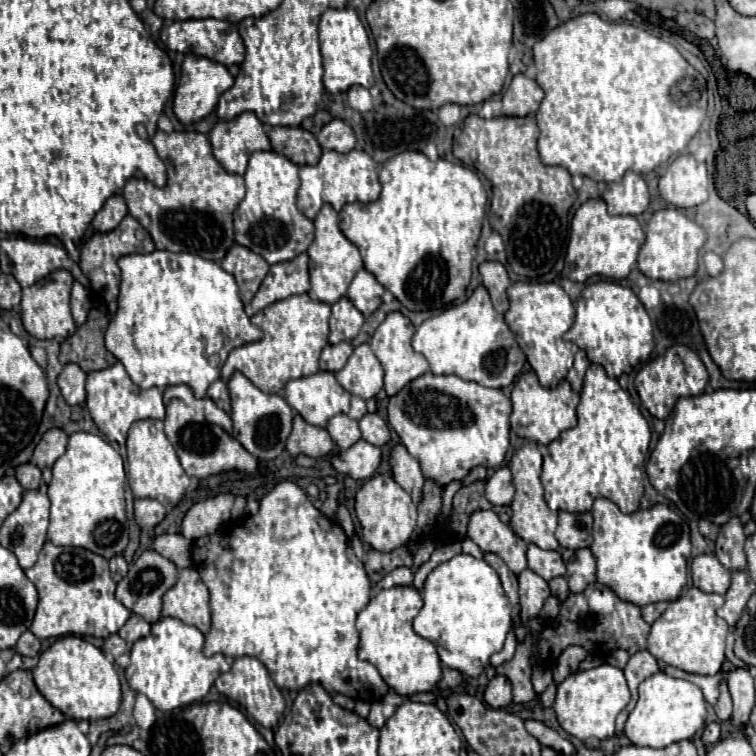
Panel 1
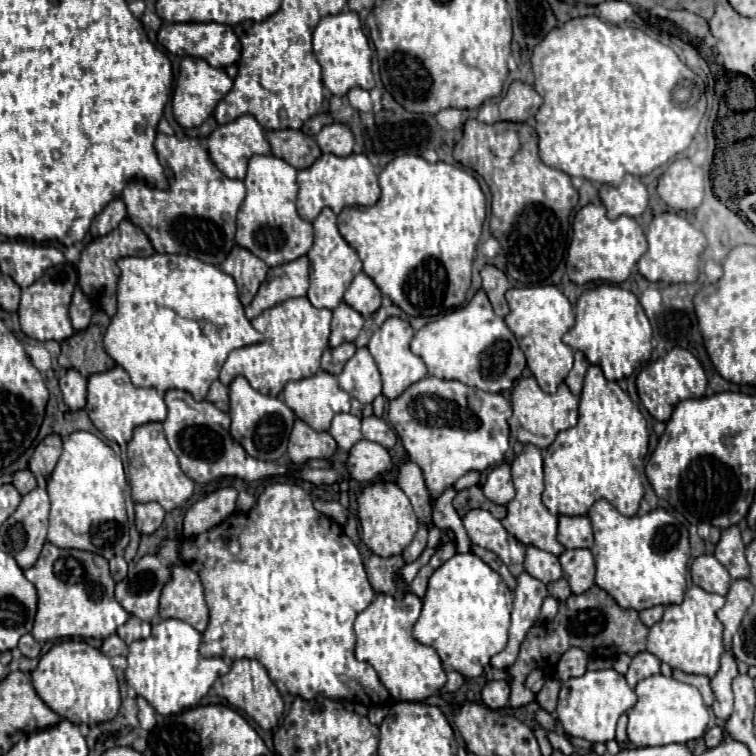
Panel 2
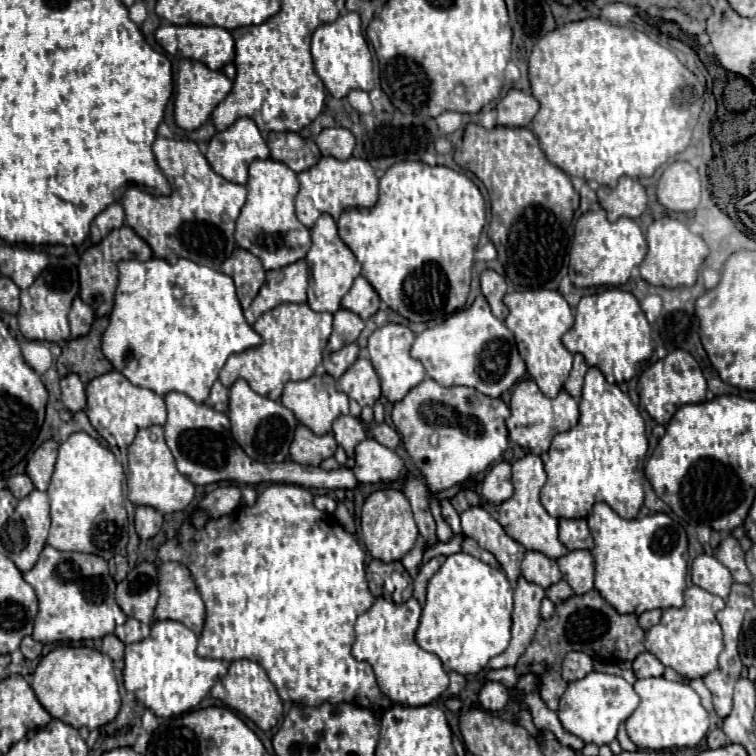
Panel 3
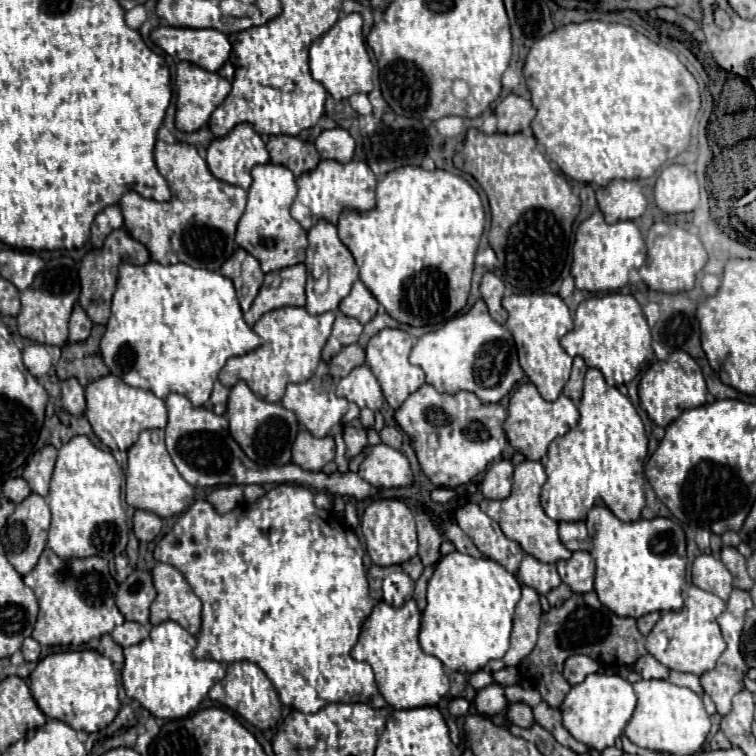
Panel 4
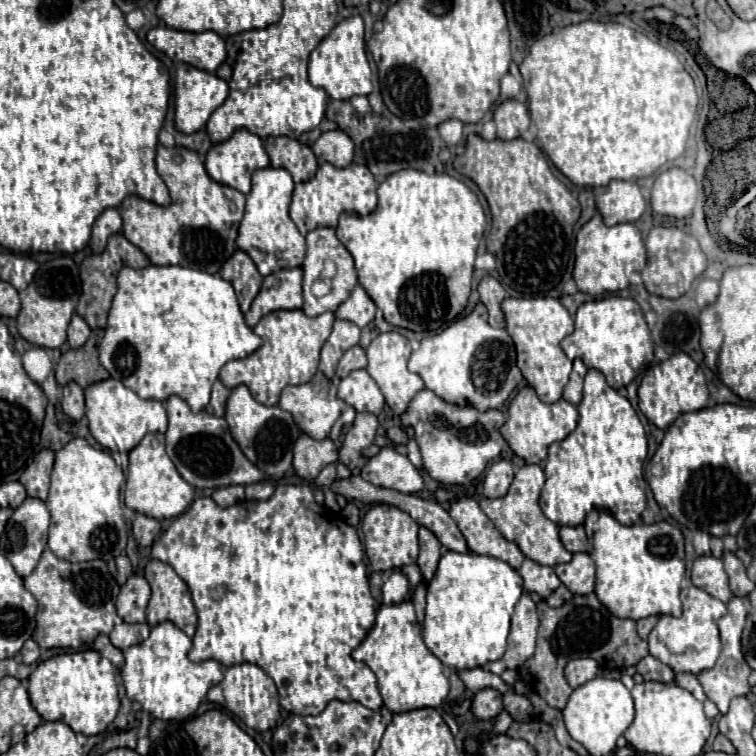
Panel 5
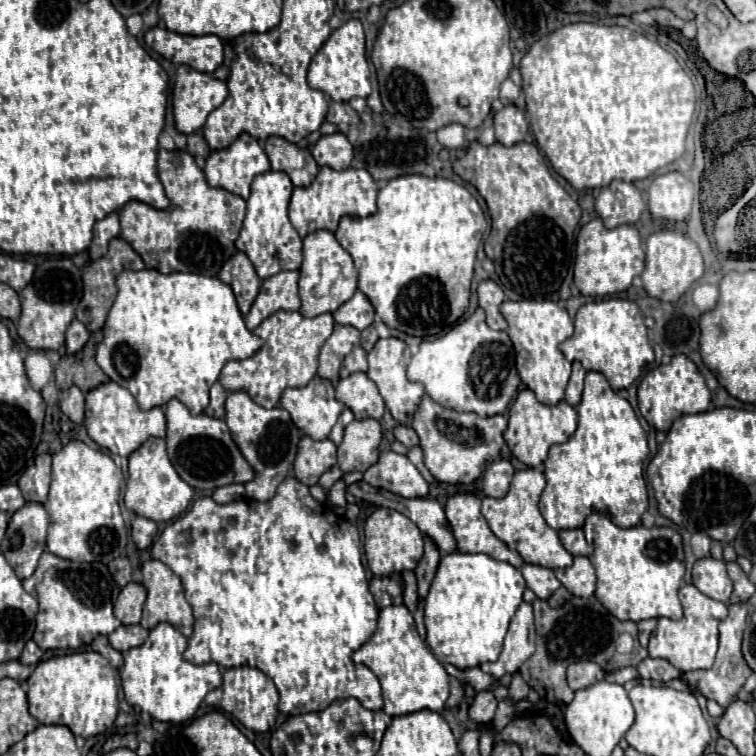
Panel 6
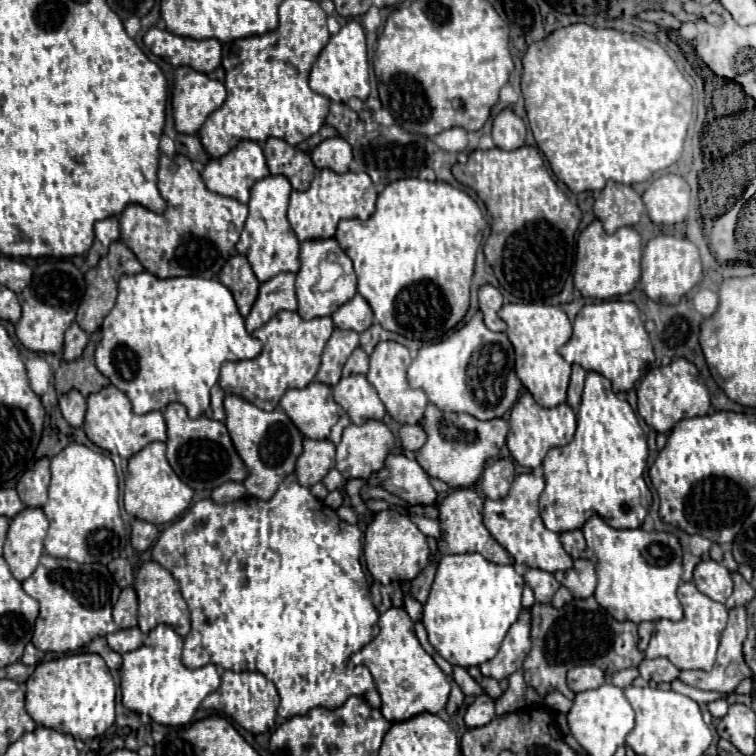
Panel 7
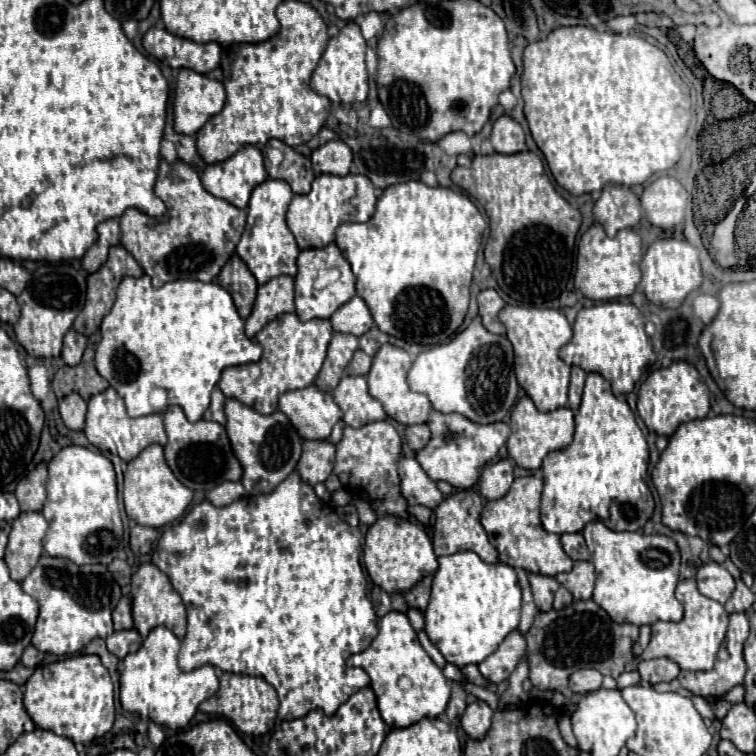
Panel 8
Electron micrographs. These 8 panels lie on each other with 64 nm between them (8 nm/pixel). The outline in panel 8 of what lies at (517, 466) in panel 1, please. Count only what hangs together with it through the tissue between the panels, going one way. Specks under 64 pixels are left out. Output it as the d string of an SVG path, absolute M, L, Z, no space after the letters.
M522 476L512 482L512 488L506 496L486 502L482 510L482 526L488 532L488 538L500 552L500 562L506 562L514 568L524 568L526 572L556 576L572 568L572 560L566 556L560 544L558 534L550 534L542 528L540 522L540 494L542 480L536 476Z

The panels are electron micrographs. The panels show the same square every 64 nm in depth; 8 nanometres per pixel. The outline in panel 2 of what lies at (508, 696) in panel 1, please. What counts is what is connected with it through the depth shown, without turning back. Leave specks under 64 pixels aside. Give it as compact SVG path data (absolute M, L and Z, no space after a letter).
M492 680L482 690L482 700L492 710L498 710L498 708L506 706L508 698L510 698L510 684L508 684L508 680Z

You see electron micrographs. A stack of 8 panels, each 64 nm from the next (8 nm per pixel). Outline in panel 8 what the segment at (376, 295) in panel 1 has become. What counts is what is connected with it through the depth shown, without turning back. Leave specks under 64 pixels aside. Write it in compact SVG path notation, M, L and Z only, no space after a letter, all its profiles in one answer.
M354 296L350 302L340 306L330 316L330 322L336 332L346 332L354 336L362 336L364 332L368 332L374 326L372 314L360 296Z

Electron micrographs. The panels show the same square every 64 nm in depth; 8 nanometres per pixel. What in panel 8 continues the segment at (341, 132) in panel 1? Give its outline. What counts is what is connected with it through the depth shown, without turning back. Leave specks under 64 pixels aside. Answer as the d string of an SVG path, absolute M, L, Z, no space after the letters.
M330 140L312 152L312 168L316 174L346 176L352 164L352 150L342 140Z

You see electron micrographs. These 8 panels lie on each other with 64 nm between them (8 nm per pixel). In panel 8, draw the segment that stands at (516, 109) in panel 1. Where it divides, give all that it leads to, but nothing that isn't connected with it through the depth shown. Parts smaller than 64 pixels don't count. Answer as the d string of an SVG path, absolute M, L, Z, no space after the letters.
M506 114L494 122L490 140L494 144L494 152L500 152L500 154L516 154L526 150L522 126Z

